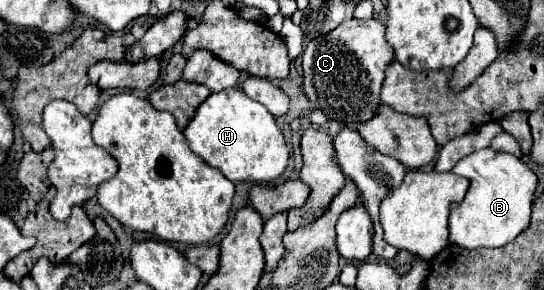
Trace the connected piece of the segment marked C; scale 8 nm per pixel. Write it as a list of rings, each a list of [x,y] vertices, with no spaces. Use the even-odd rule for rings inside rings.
[[[359,19],[345,21],[329,35],[311,39],[303,49],[303,91],[329,119],[355,127],[357,123],[371,119],[381,105],[379,91],[385,77],[383,69],[393,57],[393,49],[389,49],[389,43],[385,41],[385,25],[377,19],[365,23]],[[349,77],[351,81],[347,81]]]

